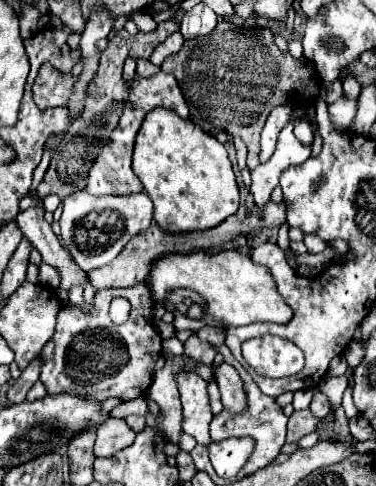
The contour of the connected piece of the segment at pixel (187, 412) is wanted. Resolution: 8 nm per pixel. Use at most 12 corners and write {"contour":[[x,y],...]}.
{"contour":[[197,373],[175,375],[183,403],[183,431],[211,445],[213,417],[207,381]]}

